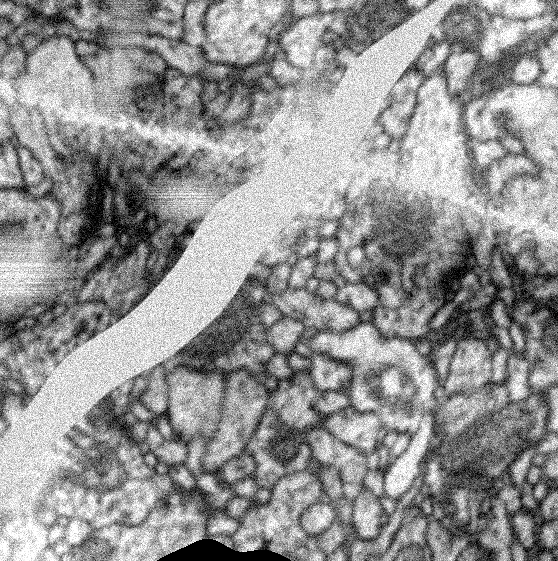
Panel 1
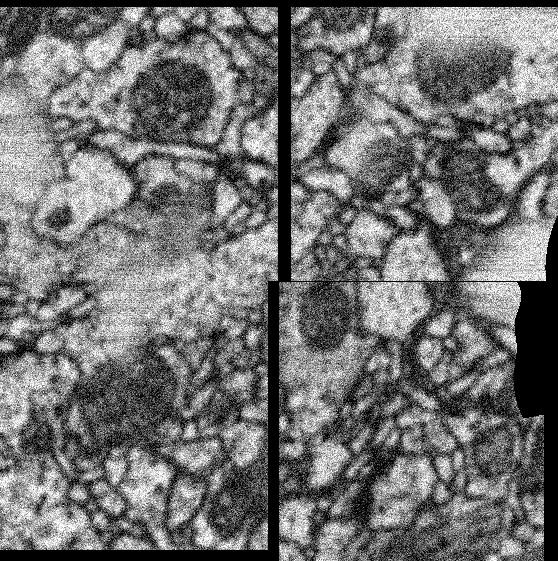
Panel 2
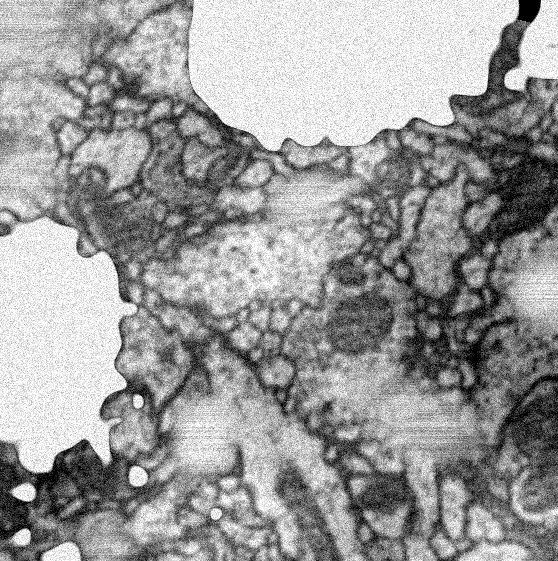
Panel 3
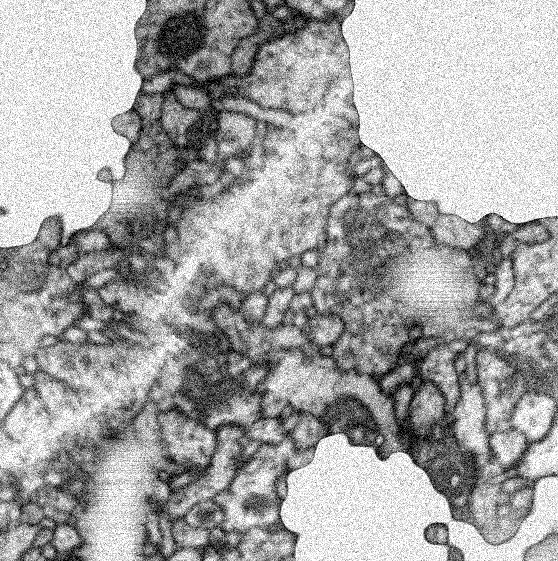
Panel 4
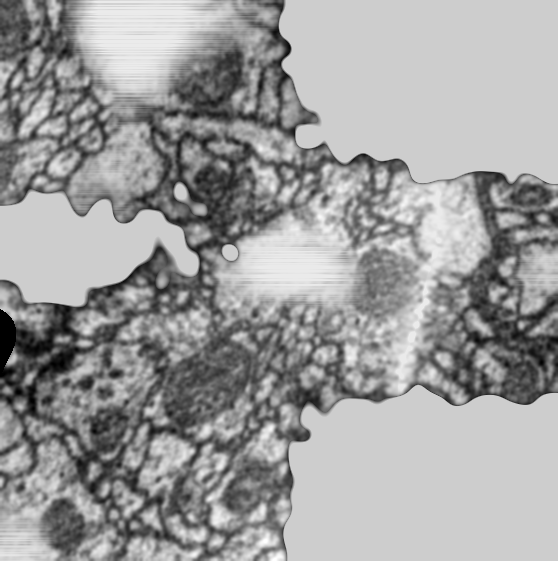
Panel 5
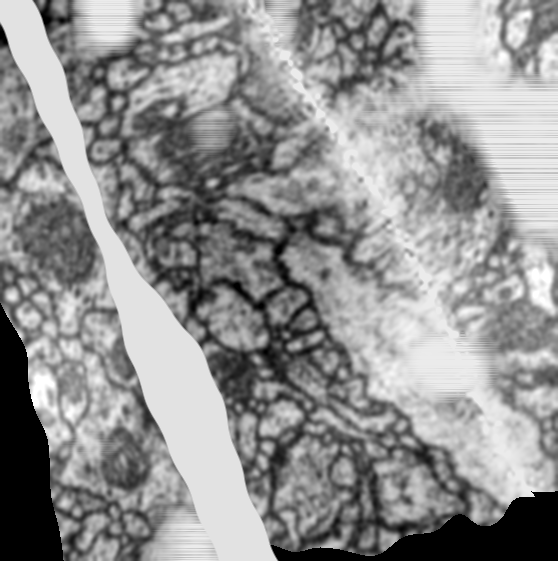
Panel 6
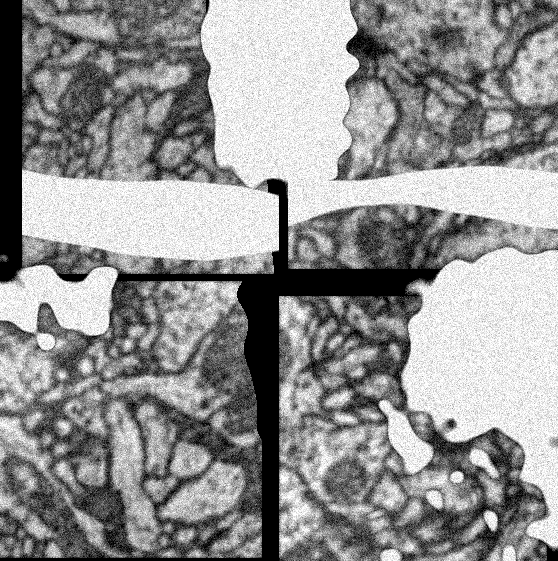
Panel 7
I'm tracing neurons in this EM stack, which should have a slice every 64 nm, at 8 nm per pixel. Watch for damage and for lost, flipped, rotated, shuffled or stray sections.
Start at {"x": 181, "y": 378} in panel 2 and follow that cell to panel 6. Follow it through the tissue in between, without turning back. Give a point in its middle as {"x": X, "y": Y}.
{"x": 231, "y": 258}

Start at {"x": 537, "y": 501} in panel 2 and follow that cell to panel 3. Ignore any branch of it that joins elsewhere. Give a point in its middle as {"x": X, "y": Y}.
{"x": 482, "y": 525}

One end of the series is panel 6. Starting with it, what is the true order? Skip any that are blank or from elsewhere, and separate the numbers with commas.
6, 3, 7, 4, 1, 5, 2

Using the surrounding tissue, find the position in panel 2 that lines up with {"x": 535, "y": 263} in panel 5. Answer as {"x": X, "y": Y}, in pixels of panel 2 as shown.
{"x": 469, "y": 322}

